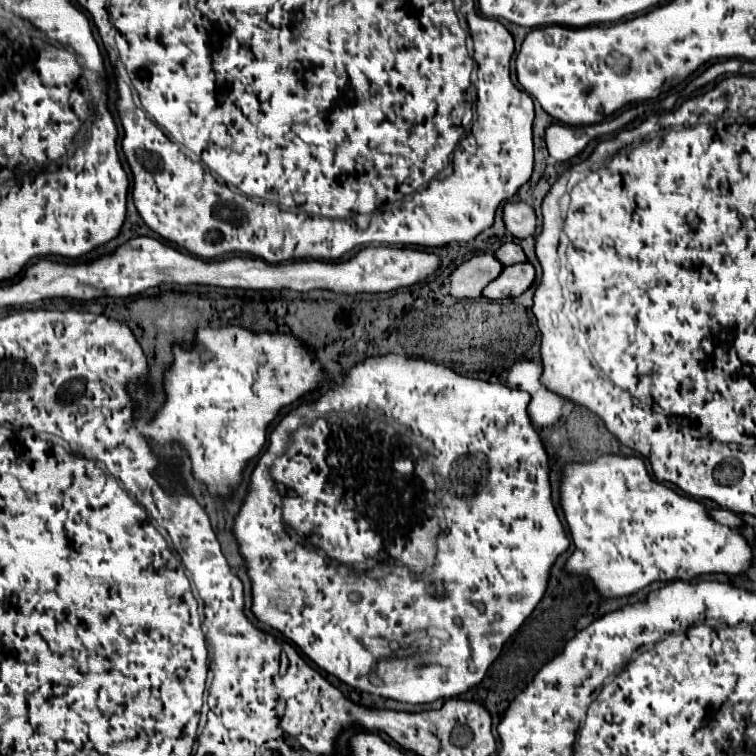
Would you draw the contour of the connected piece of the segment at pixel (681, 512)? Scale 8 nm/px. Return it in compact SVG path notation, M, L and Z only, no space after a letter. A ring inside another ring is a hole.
M602 455L592 463L566 465L562 509L576 543L566 571L590 577L604 597L632 595L652 581L690 581L704 573L738 575L752 561L752 549L742 535L712 521L702 503L654 481L640 457ZM602 539L624 541L624 551L600 555Z

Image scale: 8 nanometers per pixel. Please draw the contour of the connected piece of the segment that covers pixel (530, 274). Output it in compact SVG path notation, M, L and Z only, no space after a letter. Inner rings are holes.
M516 263L502 269L500 277L490 283L482 295L486 299L506 299L522 295L534 281L534 267L530 263Z

